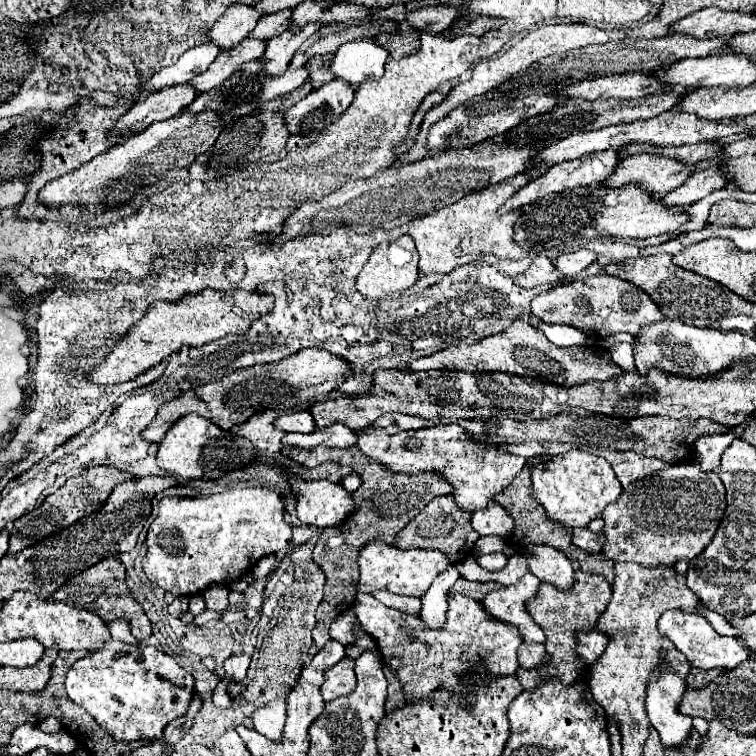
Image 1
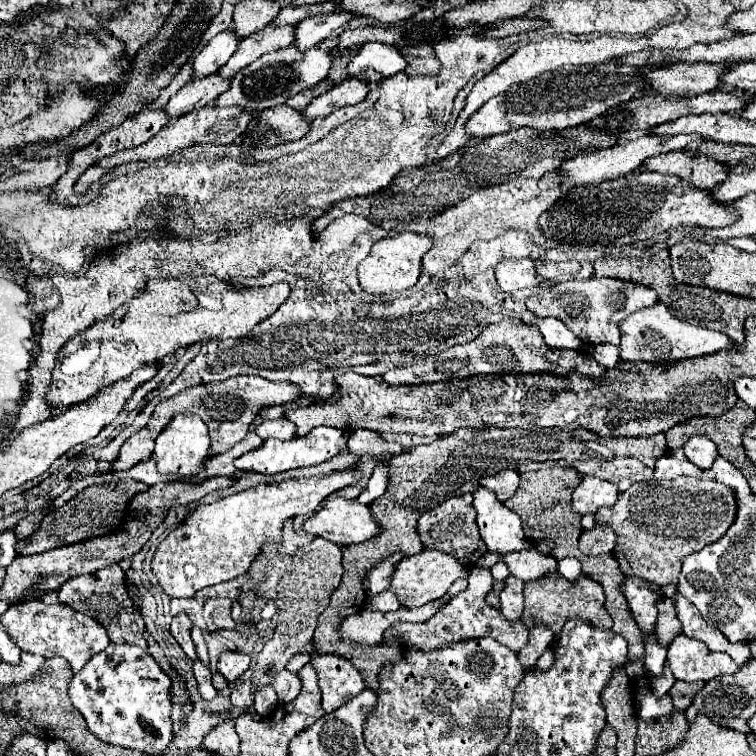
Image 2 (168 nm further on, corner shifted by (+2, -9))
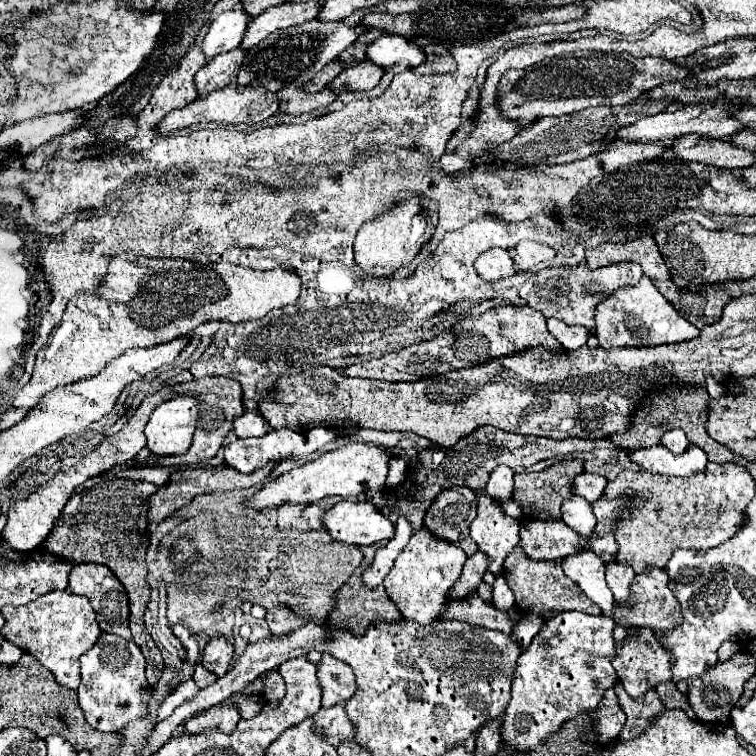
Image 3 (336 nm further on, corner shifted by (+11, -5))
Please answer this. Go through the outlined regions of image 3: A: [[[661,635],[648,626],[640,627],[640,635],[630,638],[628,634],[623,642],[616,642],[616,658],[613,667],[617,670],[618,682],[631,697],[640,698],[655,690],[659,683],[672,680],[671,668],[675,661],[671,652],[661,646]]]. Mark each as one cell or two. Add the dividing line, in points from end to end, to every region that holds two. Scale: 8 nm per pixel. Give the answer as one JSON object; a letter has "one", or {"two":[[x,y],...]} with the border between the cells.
{"A":"one"}

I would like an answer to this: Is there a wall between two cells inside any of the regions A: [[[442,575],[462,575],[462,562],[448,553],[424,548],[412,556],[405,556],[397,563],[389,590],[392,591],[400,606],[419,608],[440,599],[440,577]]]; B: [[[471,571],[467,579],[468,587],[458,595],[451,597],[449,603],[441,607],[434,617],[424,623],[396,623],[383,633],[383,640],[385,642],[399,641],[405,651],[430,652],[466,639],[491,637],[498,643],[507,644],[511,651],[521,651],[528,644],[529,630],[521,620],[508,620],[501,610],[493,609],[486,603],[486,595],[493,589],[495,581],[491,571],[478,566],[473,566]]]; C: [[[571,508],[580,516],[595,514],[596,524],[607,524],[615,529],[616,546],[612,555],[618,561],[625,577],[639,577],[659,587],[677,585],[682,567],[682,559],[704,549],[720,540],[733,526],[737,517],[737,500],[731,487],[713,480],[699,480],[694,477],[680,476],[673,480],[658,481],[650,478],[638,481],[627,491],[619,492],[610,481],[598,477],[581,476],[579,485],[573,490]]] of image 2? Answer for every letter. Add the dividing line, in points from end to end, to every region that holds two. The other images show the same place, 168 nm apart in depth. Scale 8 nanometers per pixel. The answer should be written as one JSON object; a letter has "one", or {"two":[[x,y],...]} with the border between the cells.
{"A":"one","B":"one","C":{"two":[[619,492],[612,504],[601,506],[594,513]]}}

